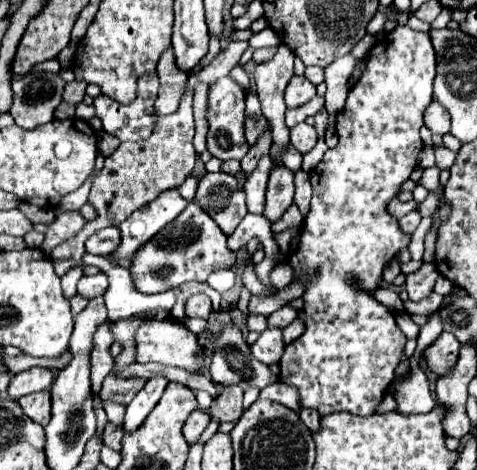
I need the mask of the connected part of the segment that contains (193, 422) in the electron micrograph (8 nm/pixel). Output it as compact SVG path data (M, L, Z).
M195 411L195 413L191 413L189 419L185 421L185 425L183 425L183 435L187 437L189 443L195 443L195 441L199 441L199 437L203 435L203 431L207 429L209 423L211 423L211 417L209 417L207 413Z

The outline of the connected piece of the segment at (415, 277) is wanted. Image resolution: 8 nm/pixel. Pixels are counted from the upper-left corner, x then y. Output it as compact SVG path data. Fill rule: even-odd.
M423 263L423 267L411 275L407 275L407 293L409 293L409 299L413 301L421 301L425 297L431 295L433 291L433 285L439 277L439 271L435 269L435 263Z

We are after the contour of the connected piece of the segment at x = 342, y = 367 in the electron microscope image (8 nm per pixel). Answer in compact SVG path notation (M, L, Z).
M399 25L397 29L393 29L391 33L387 33L383 37L383 41L379 41L377 47L371 51L369 63L367 63L367 69L365 69L363 77L351 87L343 111L337 113L337 121L335 121L335 129L337 129L337 135L339 135L337 147L327 149L327 153L323 155L321 163L309 173L311 175L311 185L313 185L313 199L311 199L311 205L309 205L309 213L307 213L307 217L305 217L305 221L301 225L299 245L287 255L287 263L293 267L293 281L309 279L309 283L307 283L307 287L303 291L303 297L301 297L303 299L303 309L299 309L299 313L297 313L297 319L303 321L305 331L293 343L285 345L283 357L279 361L279 367L281 367L279 379L283 383L287 383L287 385L297 387L301 409L305 409L305 407L307 409L315 409L321 417L333 415L333 413L341 413L341 411L347 411L351 415L375 415L377 407L381 405L381 401L385 397L385 391L387 391L389 383L395 379L395 369L397 369L397 365L403 359L403 349L405 349L407 337L397 327L395 315L381 301L377 301L373 297L373 293L379 289L379 283L383 281L383 267L387 265L387 261L395 259L397 253L401 249L405 249L405 247L409 247L409 243L411 243L411 235L405 233L405 231L401 231L399 221L393 215L389 215L387 205L389 205L391 199L395 199L399 195L401 185L409 179L411 171L417 167L417 157L419 157L419 153L423 149L423 139L421 139L419 129L423 127L423 111L433 101L433 79L435 79L435 51L433 51L429 35L413 31L413 29L405 27L405 25Z

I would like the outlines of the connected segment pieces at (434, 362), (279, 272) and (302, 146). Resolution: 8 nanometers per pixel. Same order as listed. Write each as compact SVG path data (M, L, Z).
M441 333L439 339L433 341L433 345L425 351L425 359L429 363L429 367L435 373L445 373L447 369L451 369L451 365L455 365L455 357L459 351L459 341L457 337L453 337L453 333Z
M287 263L275 265L275 269L271 271L269 279L271 279L271 283L273 283L275 287L287 287L289 281L291 281L291 267L289 267Z
M299 123L291 129L291 145L299 151L299 153L309 153L317 143L317 131L315 127L307 125L307 123Z

